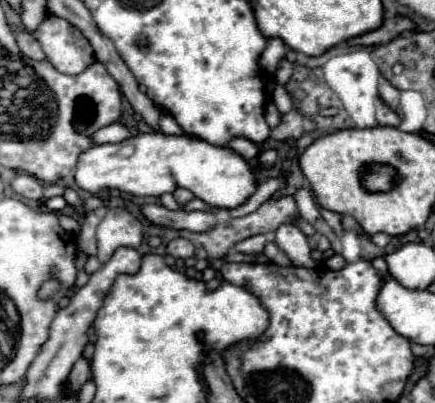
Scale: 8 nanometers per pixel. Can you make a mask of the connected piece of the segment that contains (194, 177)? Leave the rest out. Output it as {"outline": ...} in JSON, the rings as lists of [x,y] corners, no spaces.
{"outline":[[[148,132],[118,144],[92,146],[80,154],[76,182],[92,194],[102,188],[118,188],[134,196],[162,196],[176,188],[186,188],[206,204],[228,210],[244,204],[258,188],[252,164],[230,146],[212,146],[200,138],[164,132]]]}

